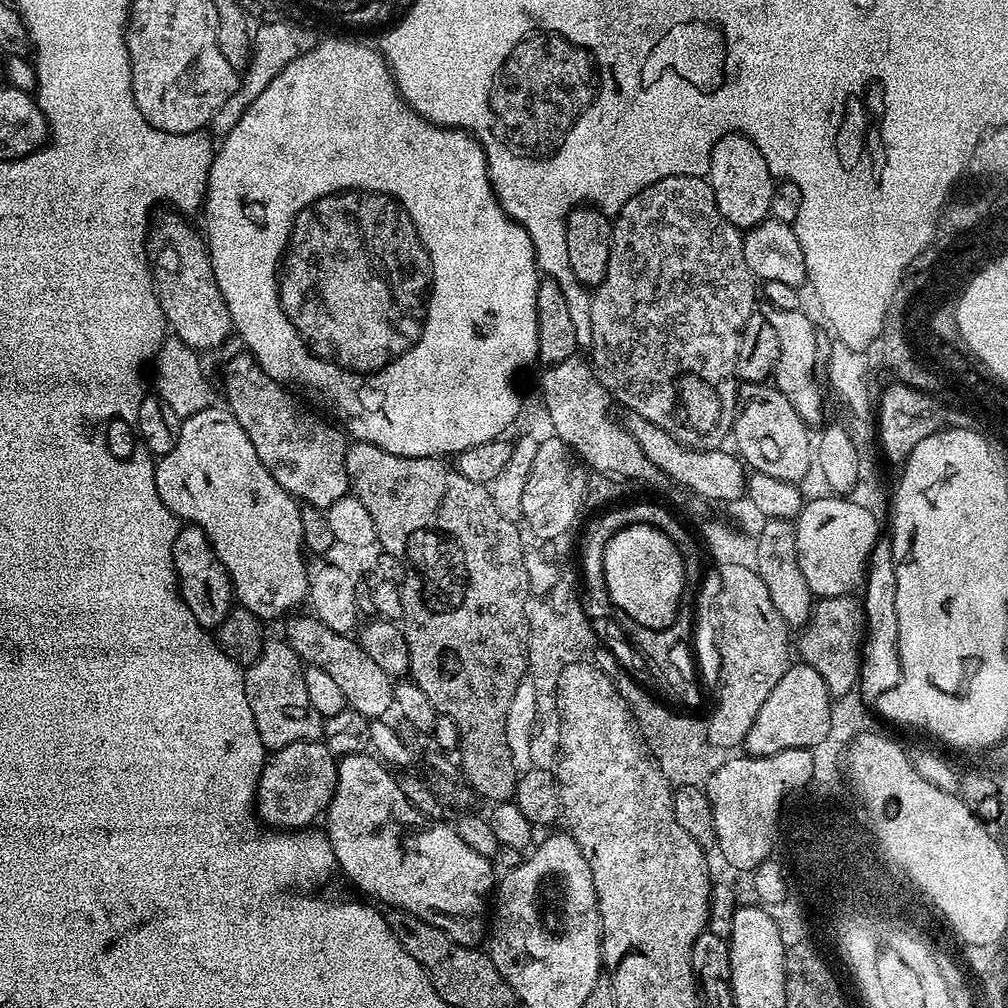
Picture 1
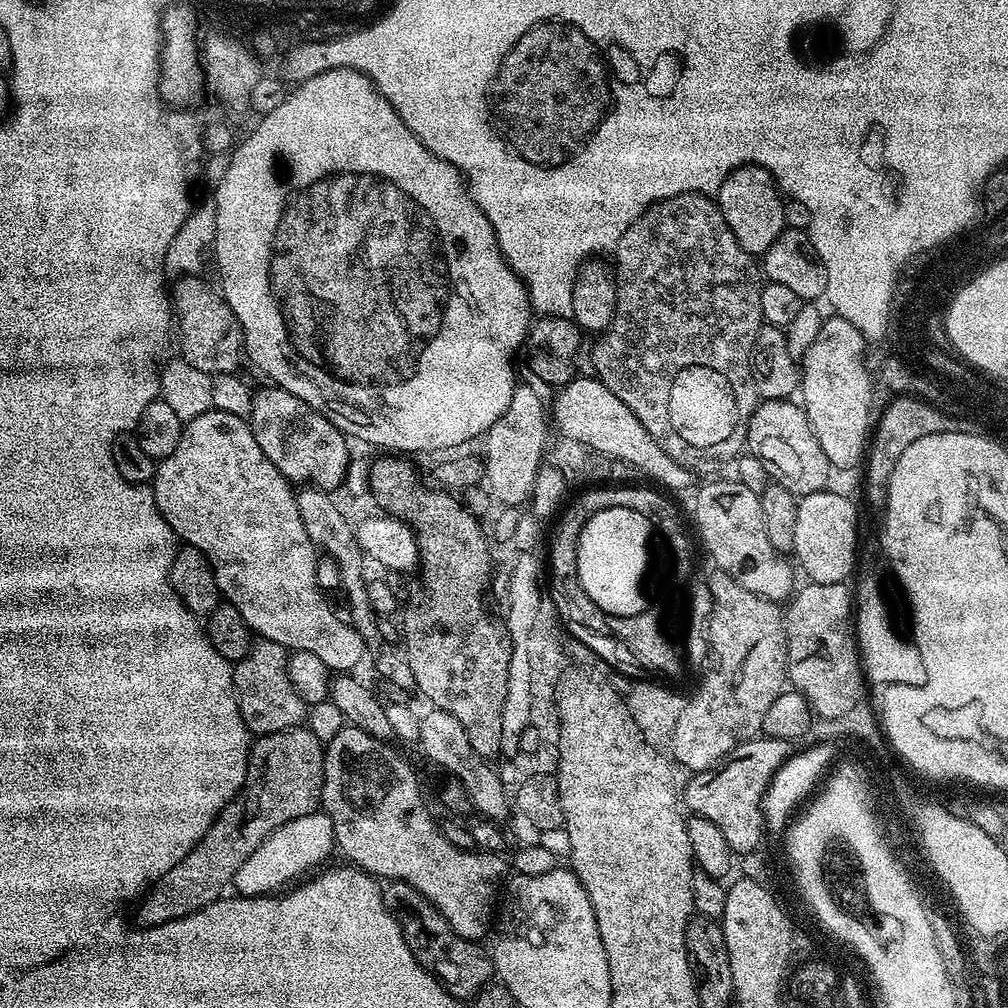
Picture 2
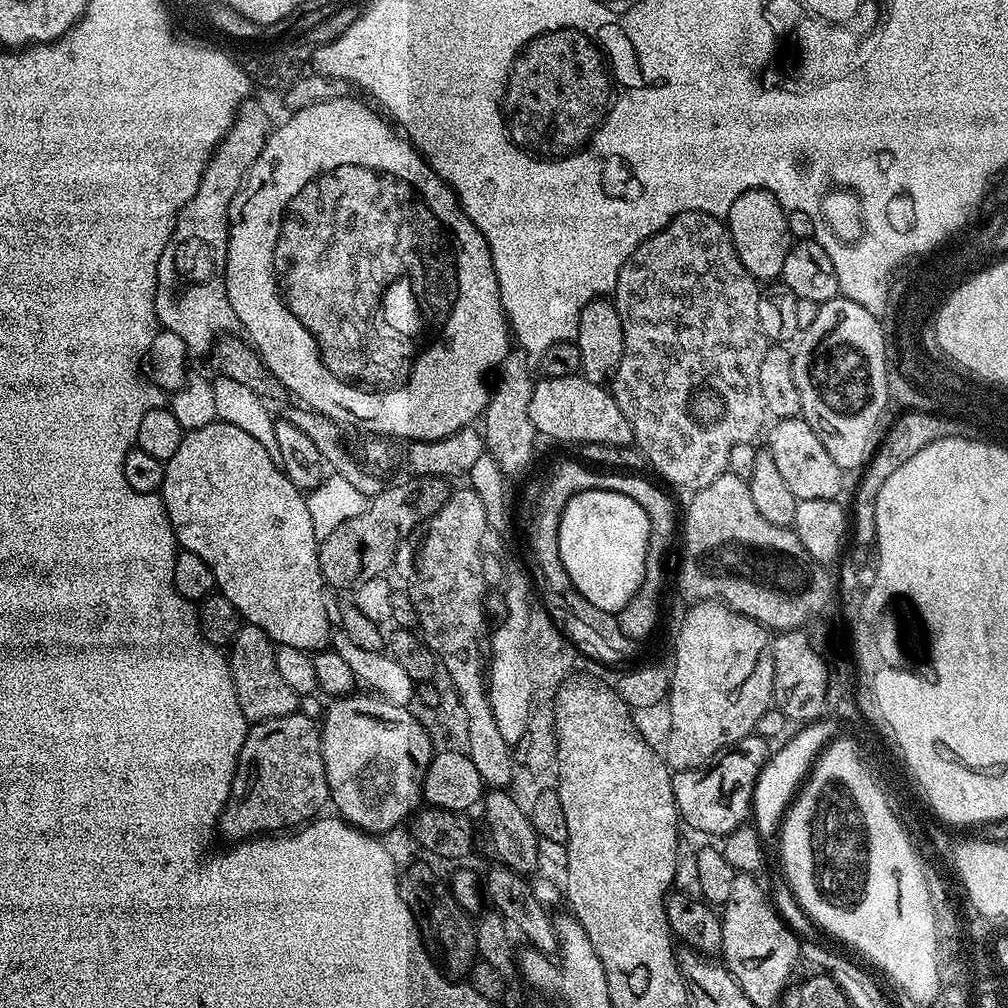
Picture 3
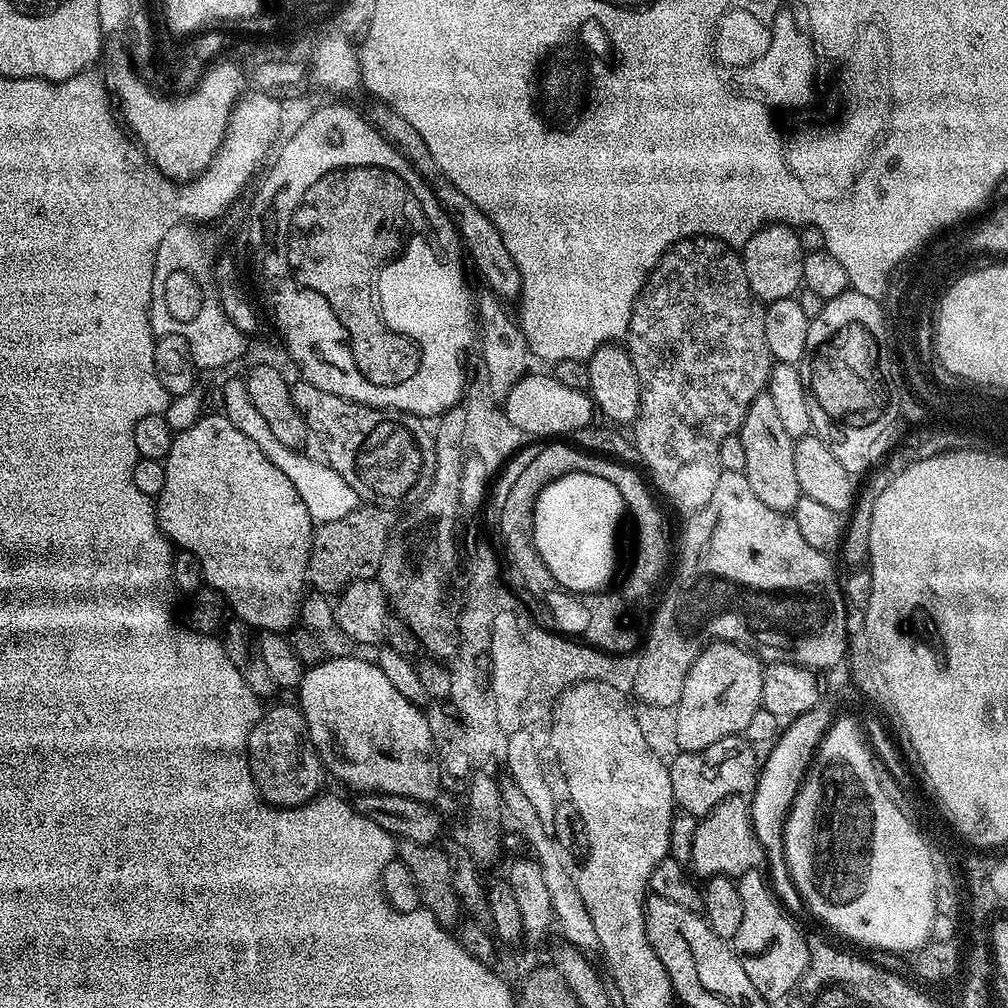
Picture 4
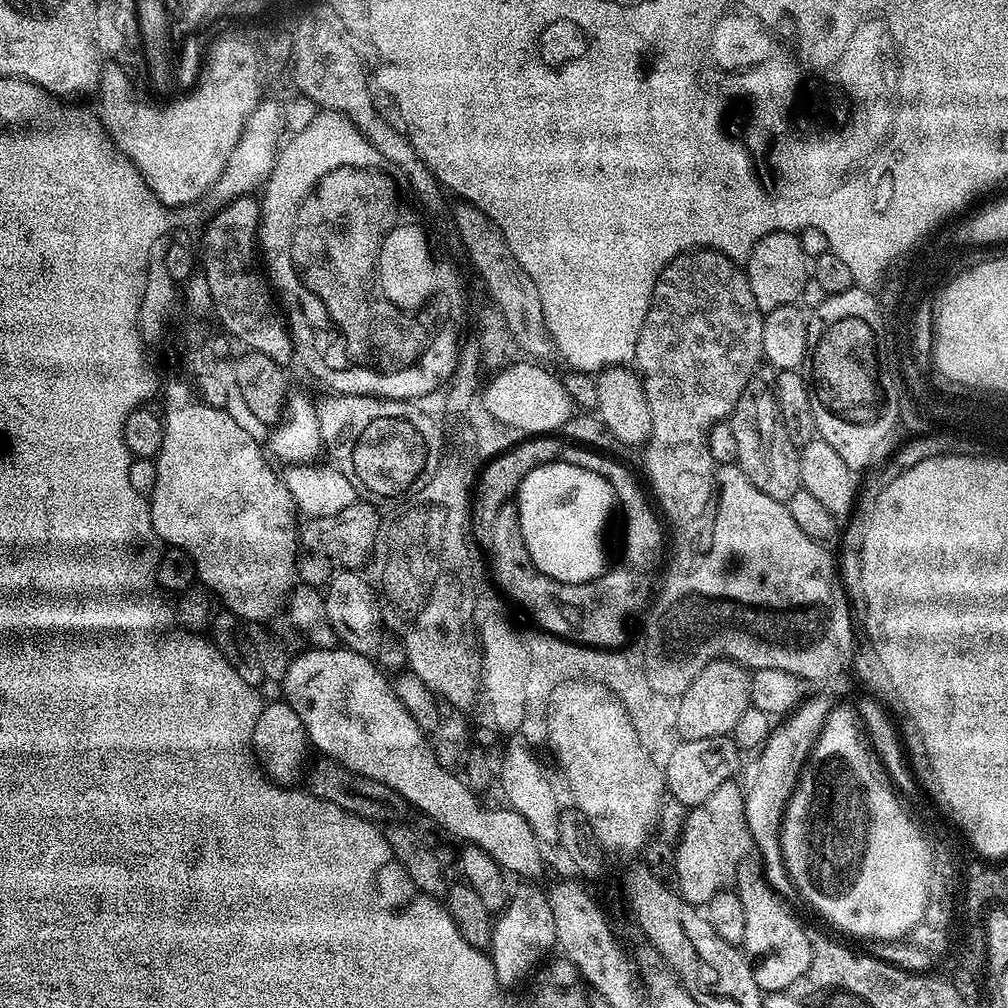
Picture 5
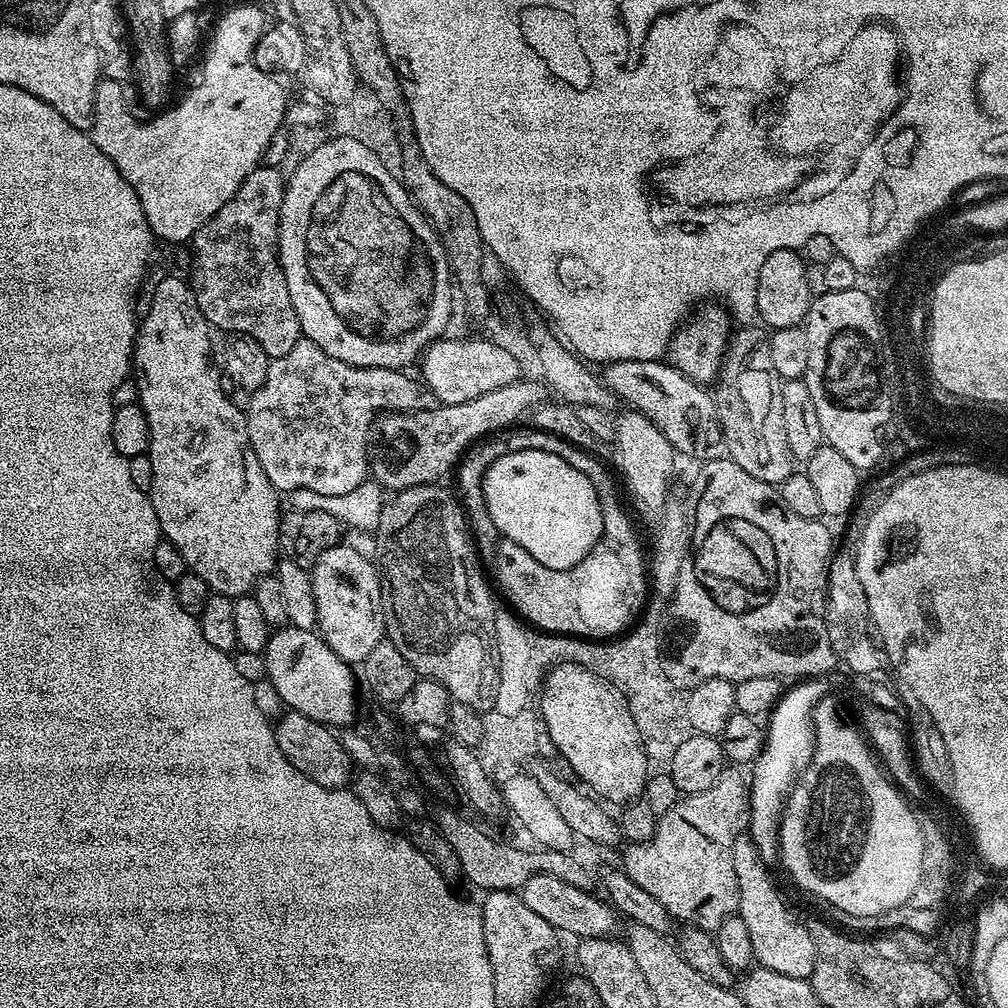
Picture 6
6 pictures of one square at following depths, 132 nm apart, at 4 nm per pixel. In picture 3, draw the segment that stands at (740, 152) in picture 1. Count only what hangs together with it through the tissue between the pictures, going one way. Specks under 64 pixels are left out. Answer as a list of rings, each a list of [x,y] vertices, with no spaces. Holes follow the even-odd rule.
[[[751,188],[734,198],[726,217],[728,233],[732,236],[742,258],[742,266],[758,282],[772,282],[781,275],[787,254],[794,245],[794,238],[788,229],[788,212],[770,194],[761,188]]]

